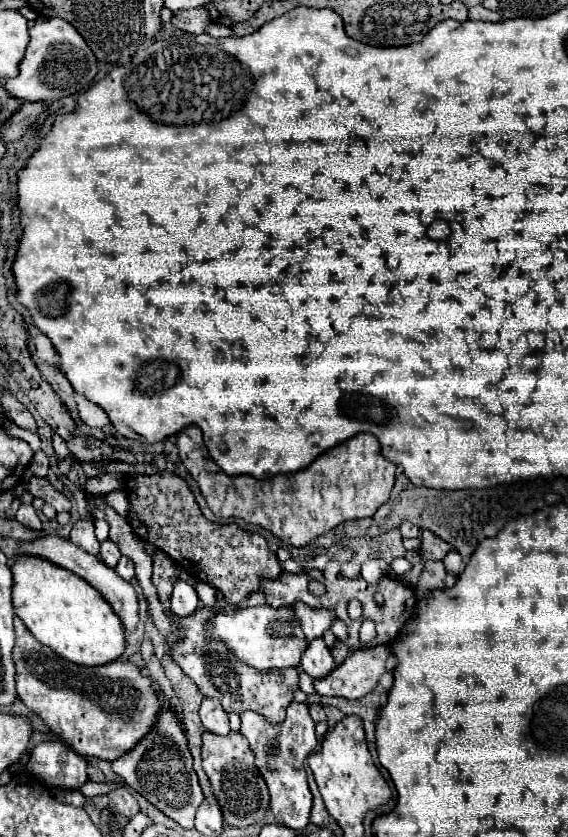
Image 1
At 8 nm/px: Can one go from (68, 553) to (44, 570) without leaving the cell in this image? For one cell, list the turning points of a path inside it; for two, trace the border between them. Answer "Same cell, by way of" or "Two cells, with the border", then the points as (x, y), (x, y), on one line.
Two cells, with the border (17, 555), (44, 557), (60, 568), (75, 573), (75, 575), (87, 581), (91, 587), (97, 589), (103, 596)

